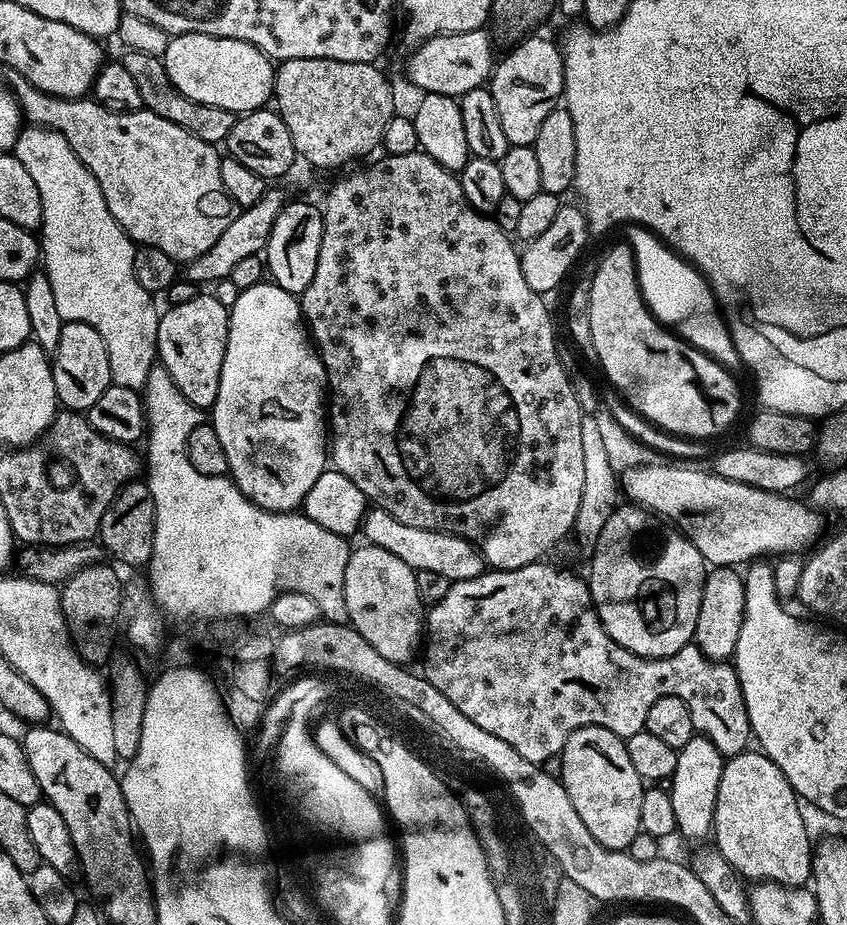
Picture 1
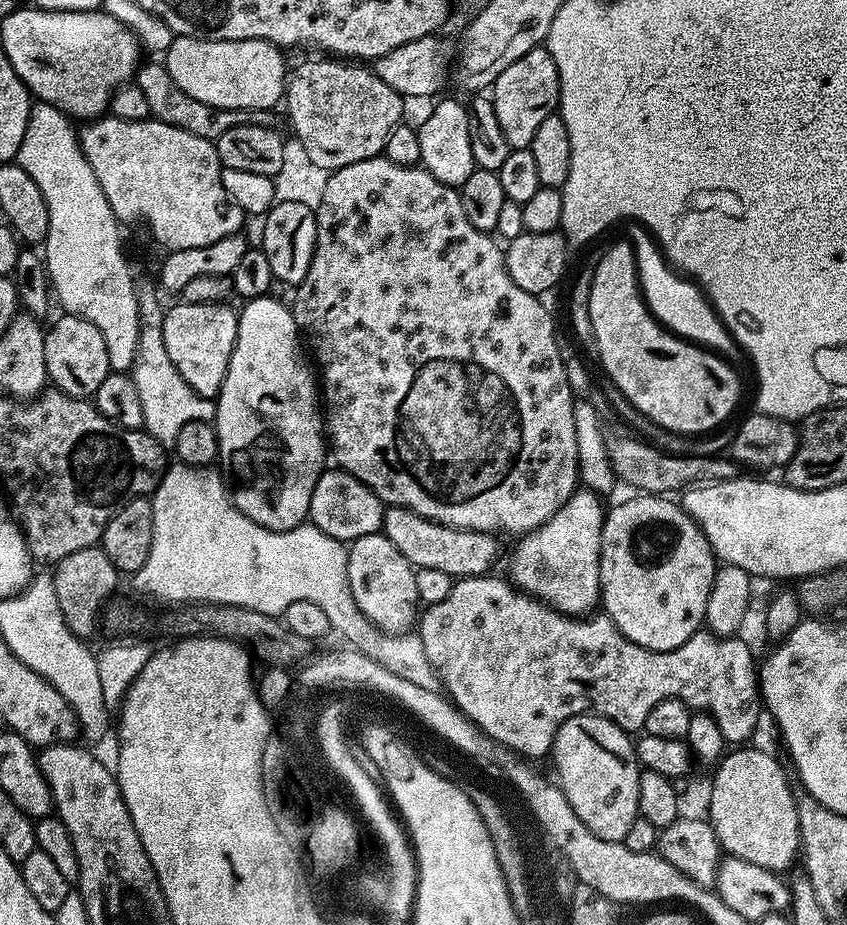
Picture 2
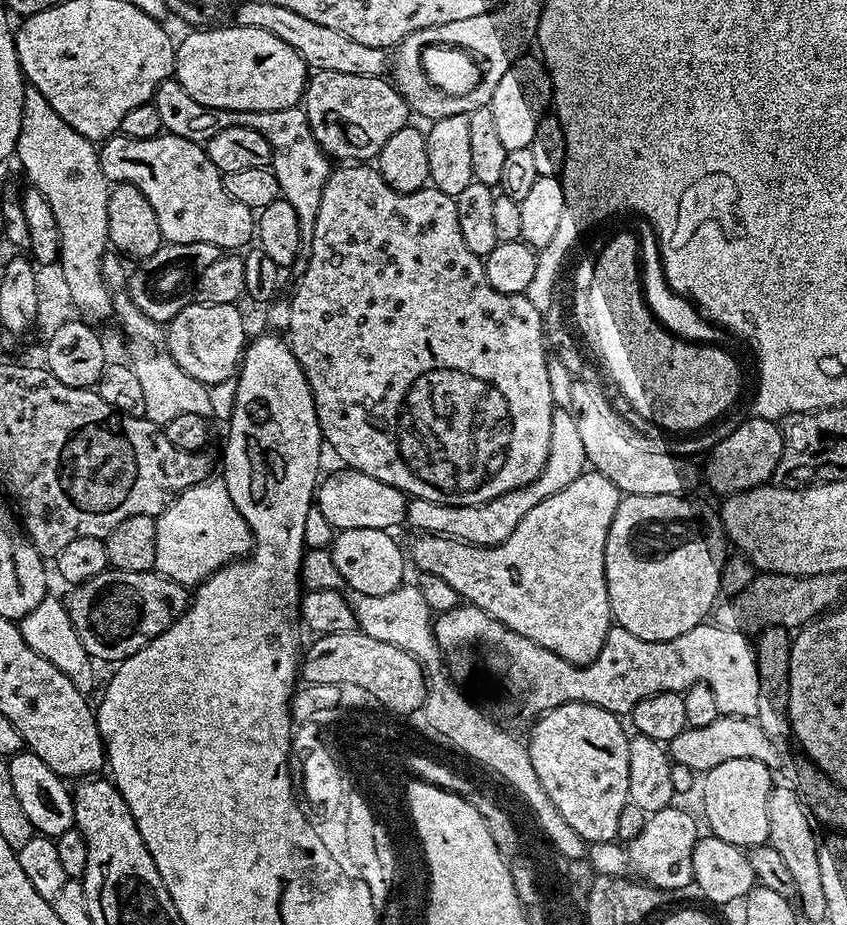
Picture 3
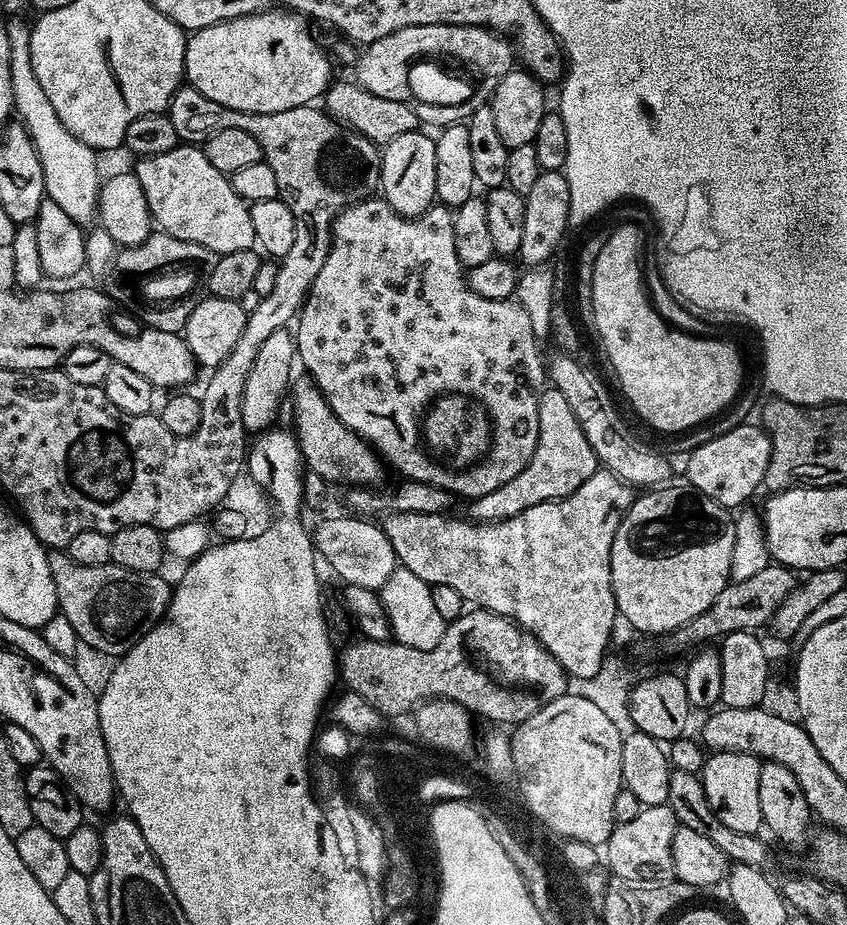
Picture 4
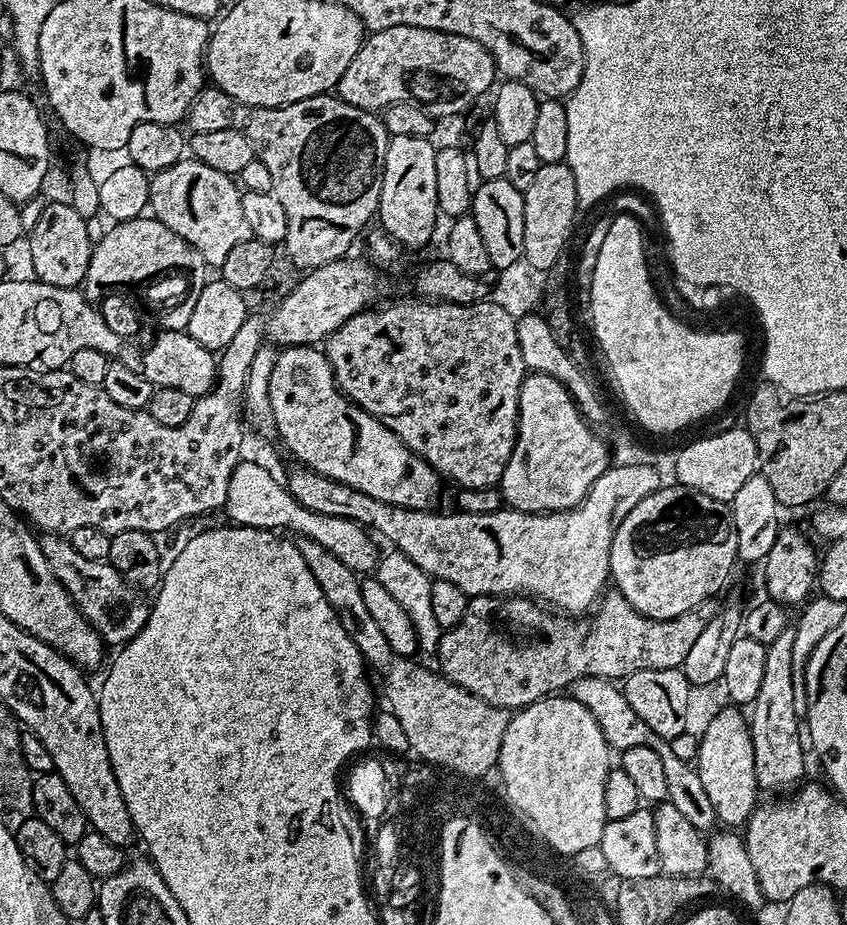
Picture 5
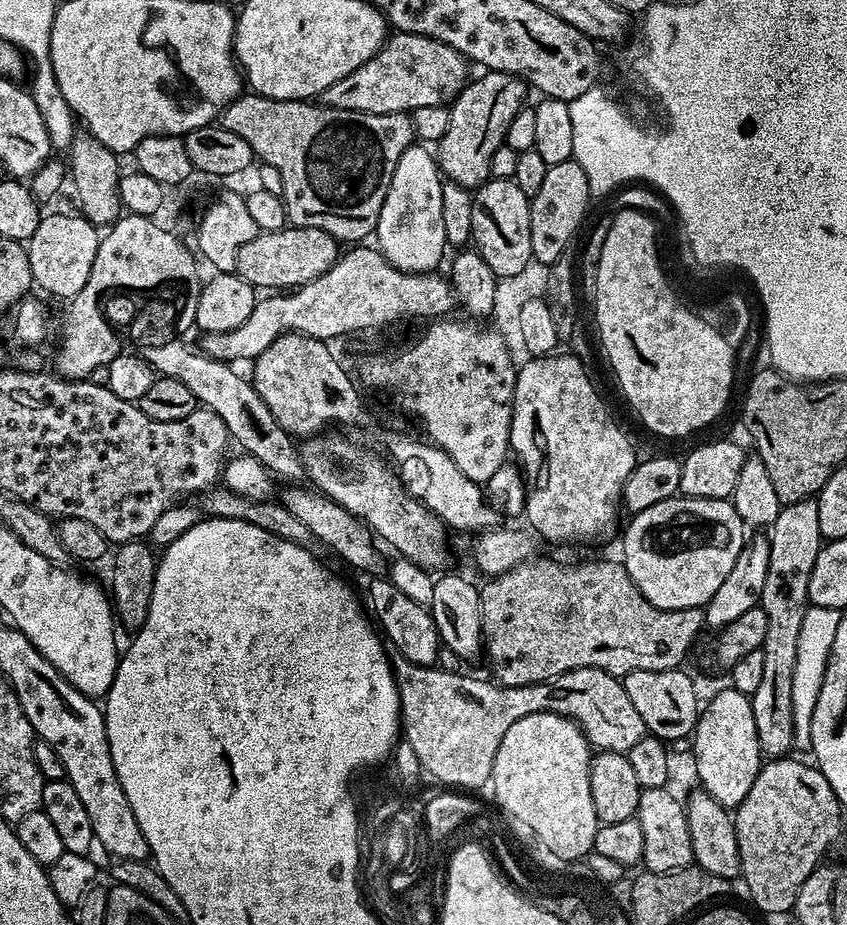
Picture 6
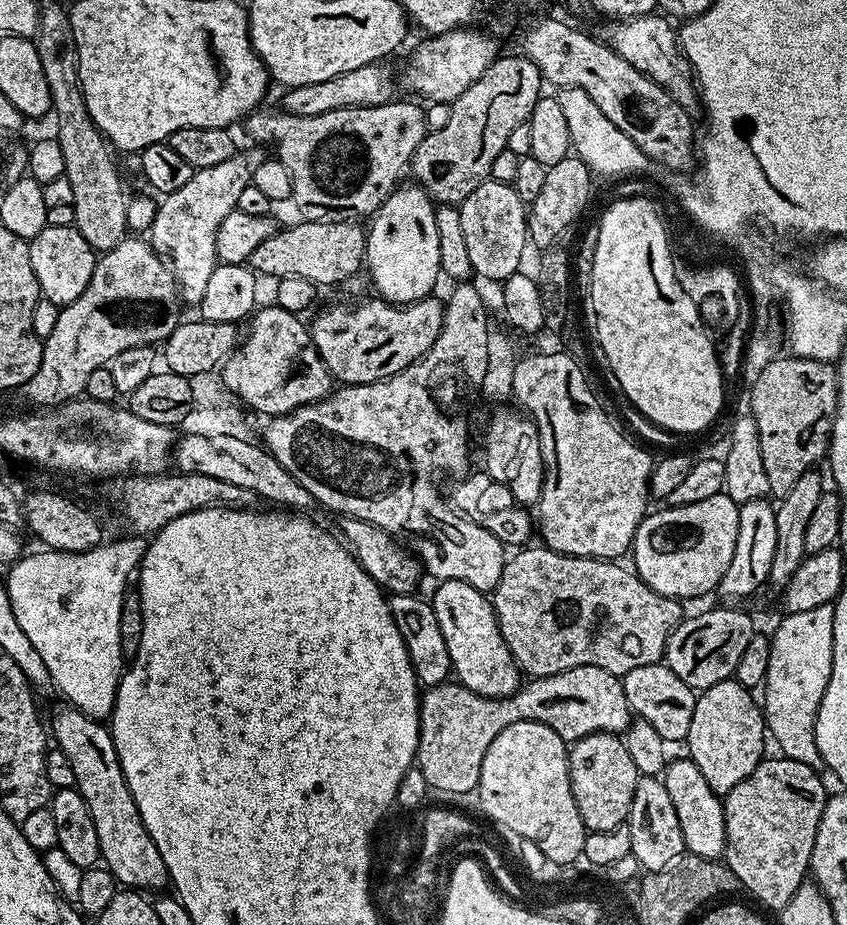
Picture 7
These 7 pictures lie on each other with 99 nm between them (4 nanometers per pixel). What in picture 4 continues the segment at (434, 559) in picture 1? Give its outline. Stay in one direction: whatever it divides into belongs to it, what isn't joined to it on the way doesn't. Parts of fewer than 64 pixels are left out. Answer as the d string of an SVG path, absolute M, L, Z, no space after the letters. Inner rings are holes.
M545 387L538 402L538 442L530 462L522 474L514 474L514 478L498 486L498 490L490 490L490 494L475 497L469 503L472 505L467 515L482 524L514 518L514 514L530 510L530 506L574 494L574 490L578 490L578 486L582 486L582 482L586 482L586 478L590 478L597 470L596 455L590 442L586 442L586 434L582 434L582 426L578 426L578 418L574 418L574 410L570 410L566 398L562 398L556 388Z

